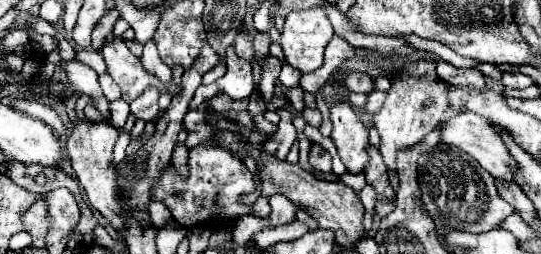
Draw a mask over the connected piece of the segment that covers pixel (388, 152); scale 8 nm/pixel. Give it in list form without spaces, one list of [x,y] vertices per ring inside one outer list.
[[[415,59],[405,61],[399,69],[399,79],[391,79],[391,89],[387,91],[387,99],[383,107],[373,115],[373,123],[381,135],[381,155],[389,169],[395,169],[395,153],[401,149],[409,149],[419,143],[429,131],[441,123],[443,115],[449,111],[447,103],[447,83],[439,79],[435,73],[437,63],[431,59]]]

